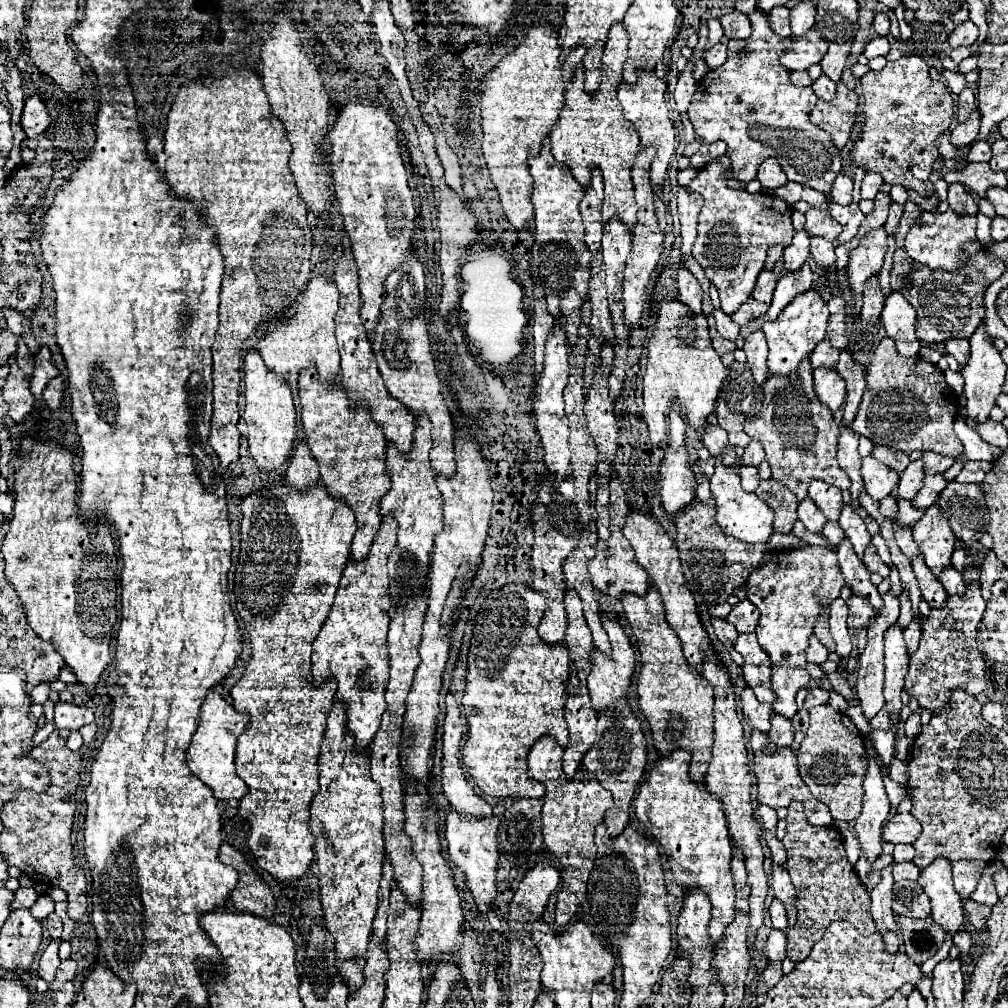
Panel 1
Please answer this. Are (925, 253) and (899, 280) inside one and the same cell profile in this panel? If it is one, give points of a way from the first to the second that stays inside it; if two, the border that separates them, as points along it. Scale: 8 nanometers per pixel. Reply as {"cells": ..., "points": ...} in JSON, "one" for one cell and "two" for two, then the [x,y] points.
{"cells":"two","points":[[910,231],[905,238],[906,253],[912,259],[915,259],[915,262],[926,265],[928,269],[943,269],[947,271]]}

